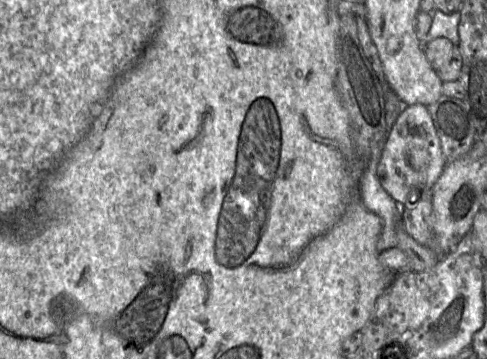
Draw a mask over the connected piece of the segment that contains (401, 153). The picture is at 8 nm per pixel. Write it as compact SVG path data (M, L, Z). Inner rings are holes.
M423 104L408 106L396 119L377 165L381 186L402 211L402 207L409 202L411 191L423 188L433 189L446 165L428 106Z

